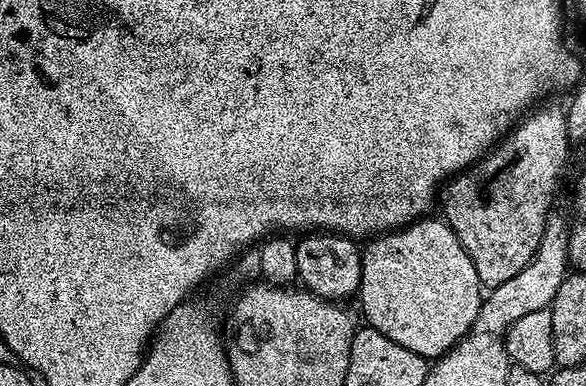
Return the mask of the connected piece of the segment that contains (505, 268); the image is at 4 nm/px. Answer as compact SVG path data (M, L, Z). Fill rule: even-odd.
M547 105L544 109L538 109L539 108L536 108L534 111L528 112L526 116L524 116L522 120L520 120L518 124L506 134L506 136L496 141L474 165L464 169L462 173L457 173L454 177L450 178L450 180L446 182L445 192L441 197L441 205L443 201L444 213L442 213L442 216L445 218L447 226L455 232L457 239L465 247L469 259L473 259L473 267L477 267L479 283L480 286L483 287L494 287L501 283L505 283L508 279L513 279L513 275L517 275L517 271L521 271L525 267L525 263L529 263L529 259L533 259L533 255L537 251L537 247L543 238L547 218L552 216L553 213L551 204L555 201L555 188L559 185L559 172L561 172L567 165L567 147L569 147L566 125L567 115L562 108L558 109L555 105Z

